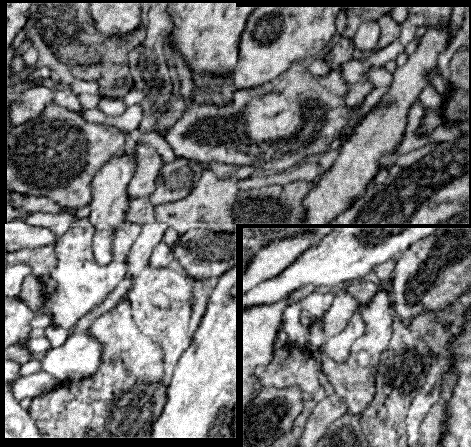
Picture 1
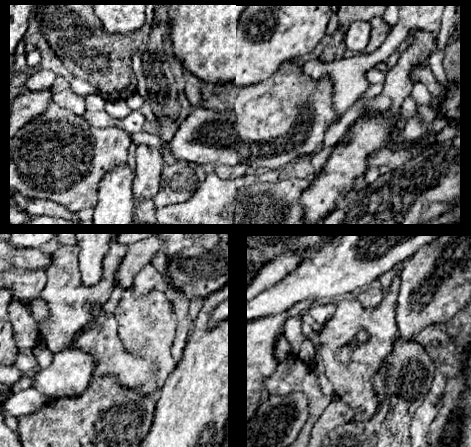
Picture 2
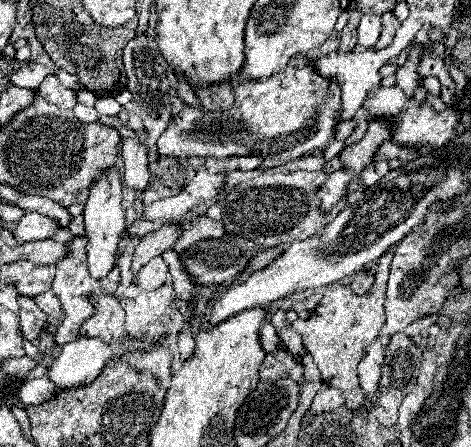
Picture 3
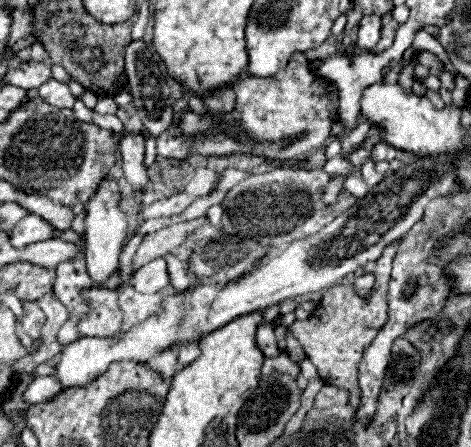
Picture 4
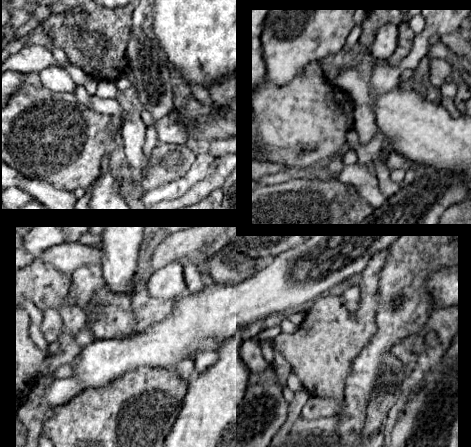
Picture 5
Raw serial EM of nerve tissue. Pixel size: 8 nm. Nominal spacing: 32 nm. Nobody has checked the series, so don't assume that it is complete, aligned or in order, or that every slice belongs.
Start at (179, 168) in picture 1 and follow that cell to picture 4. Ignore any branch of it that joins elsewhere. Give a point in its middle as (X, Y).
(168, 177)

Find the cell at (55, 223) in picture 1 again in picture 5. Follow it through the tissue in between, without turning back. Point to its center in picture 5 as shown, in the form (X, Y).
(45, 235)

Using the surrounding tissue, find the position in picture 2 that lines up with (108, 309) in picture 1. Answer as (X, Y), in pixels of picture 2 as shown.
(95, 328)

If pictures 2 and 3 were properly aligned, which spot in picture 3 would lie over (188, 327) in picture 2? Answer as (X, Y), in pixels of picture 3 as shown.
(196, 317)

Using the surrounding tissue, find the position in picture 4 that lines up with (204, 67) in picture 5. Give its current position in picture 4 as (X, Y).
(203, 82)

